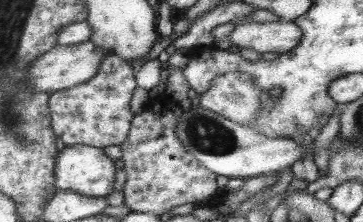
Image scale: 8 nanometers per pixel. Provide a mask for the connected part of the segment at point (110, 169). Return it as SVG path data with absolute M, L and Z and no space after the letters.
M89 145L59 146L53 167L53 185L56 190L70 190L78 195L102 198L107 197L114 190L114 161L102 151Z

